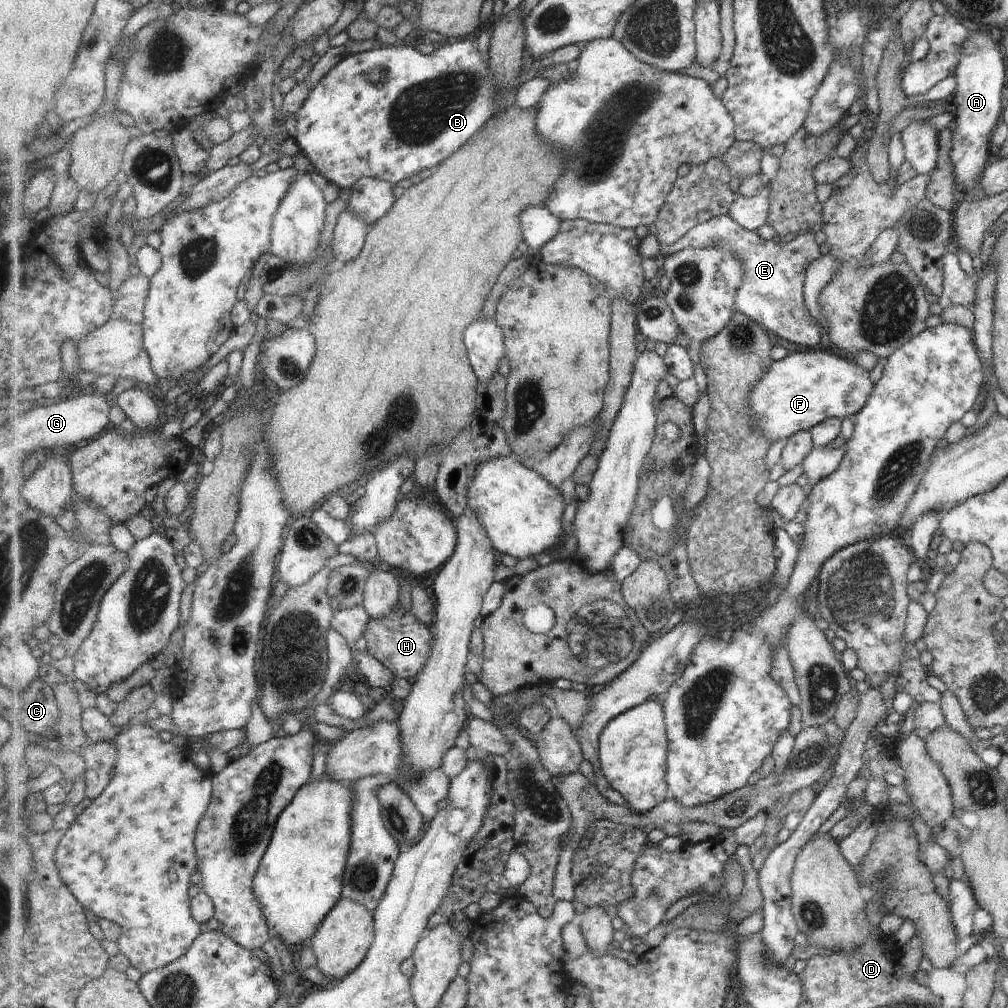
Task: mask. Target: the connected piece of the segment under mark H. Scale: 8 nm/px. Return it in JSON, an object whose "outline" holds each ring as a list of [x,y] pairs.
{"outline":[[[399,604],[396,610],[384,619],[371,619],[363,636],[364,649],[380,661],[395,677],[417,678],[428,663],[434,647],[429,627],[416,615],[405,612]]]}

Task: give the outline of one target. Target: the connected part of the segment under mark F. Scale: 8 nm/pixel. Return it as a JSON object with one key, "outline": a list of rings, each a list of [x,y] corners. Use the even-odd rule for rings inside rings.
{"outline":[[[828,349],[790,352],[765,373],[752,390],[752,417],[761,432],[770,440],[788,439],[799,431],[807,431],[825,419],[857,415],[872,391],[869,373],[855,361],[839,357]]]}

